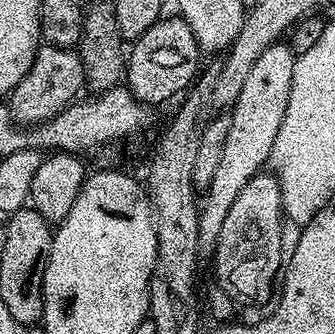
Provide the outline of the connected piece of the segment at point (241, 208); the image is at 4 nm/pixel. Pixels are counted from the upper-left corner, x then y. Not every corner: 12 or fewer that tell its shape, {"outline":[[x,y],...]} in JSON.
{"outline":[[253,176],[223,221],[216,287],[260,304],[283,268],[280,188]]}

